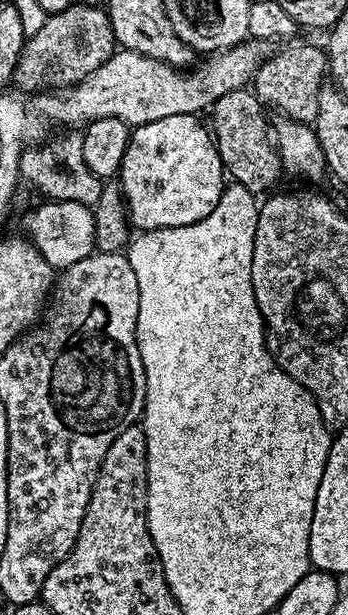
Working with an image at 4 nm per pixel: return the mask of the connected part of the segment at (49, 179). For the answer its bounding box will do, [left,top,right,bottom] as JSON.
[20,136,105,207]

